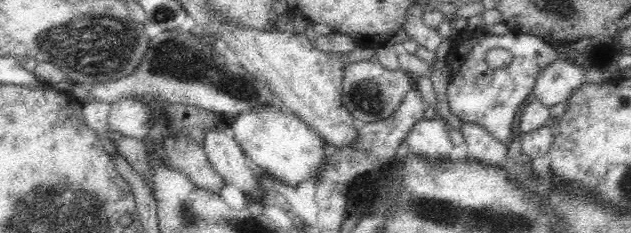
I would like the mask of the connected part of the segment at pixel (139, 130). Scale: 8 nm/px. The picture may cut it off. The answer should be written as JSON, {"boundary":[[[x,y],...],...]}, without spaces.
{"boundary":[[[125,98],[111,105],[109,127],[127,137],[147,142],[152,126],[149,120],[148,105],[145,104],[145,101]]]}

